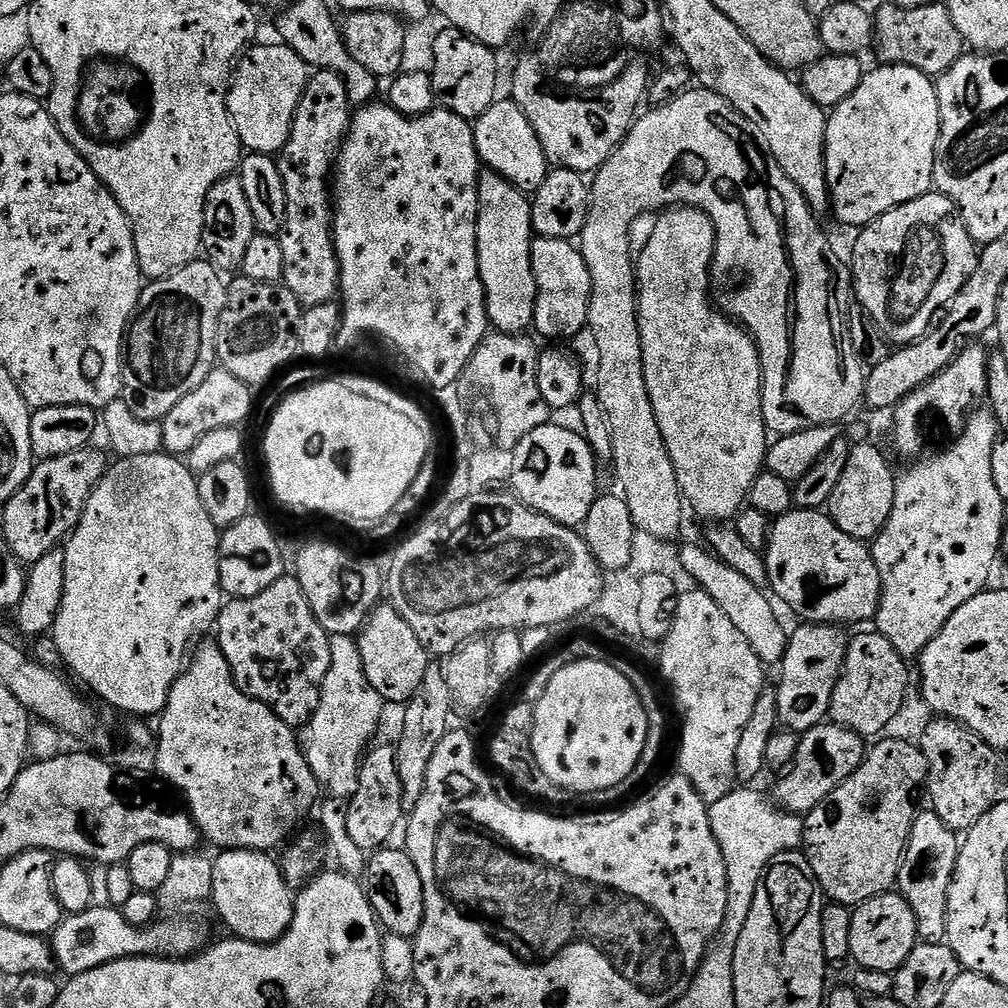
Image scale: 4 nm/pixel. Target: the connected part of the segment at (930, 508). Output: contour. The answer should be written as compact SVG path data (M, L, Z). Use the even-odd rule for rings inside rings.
M987 406L977 407L969 415L968 421L964 423L964 431L949 443L952 445L945 452L940 452L937 456L930 457L929 460L920 458L909 463L912 465L904 473L901 471L896 477L894 510L890 510L890 518L886 522L886 526L876 535L875 540L871 541L870 549L874 562L877 563L878 572L881 574L881 600L874 619L874 628L875 631L882 633L892 643L894 650L898 650L898 654L902 657L919 657L920 652L926 650L926 646L930 646L930 642L934 642L934 638L940 633L942 626L946 626L946 622L950 622L950 614L954 614L954 610L958 610L958 606L966 606L966 602L970 602L970 598L974 598L979 592L983 592L989 587L988 579L992 576L992 567L996 564L996 555L999 554L1000 543L1004 540L1004 508L1006 508L1006 502L994 486L994 477L992 477L990 467L992 451L1001 436L1000 425L996 423L996 416L992 413L991 408Z

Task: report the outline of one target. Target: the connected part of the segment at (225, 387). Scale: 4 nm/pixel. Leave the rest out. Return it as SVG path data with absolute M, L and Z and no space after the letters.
M219 366L210 370L206 378L202 378L201 384L195 390L190 390L174 410L165 416L162 425L163 451L170 456L187 457L190 450L194 450L195 444L206 434L214 430L222 430L222 426L235 428L243 425L243 420L252 412L253 389L242 378L234 378L230 370Z

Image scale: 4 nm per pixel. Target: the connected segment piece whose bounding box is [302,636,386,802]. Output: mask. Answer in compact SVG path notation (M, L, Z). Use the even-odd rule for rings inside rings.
M329 636L330 670L320 687L318 710L307 725L308 741L303 741L304 757L323 791L346 802L357 792L360 765L380 728L386 701L370 686L362 666L360 645L351 636Z

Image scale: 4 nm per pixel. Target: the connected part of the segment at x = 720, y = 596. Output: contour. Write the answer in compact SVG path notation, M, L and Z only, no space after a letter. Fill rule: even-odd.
M696 542L686 544L688 545L684 549L681 547L678 552L679 565L684 568L684 572L703 592L710 594L710 598L714 598L714 602L718 602L718 606L722 606L726 618L730 618L730 622L734 622L734 626L738 626L742 638L746 638L746 642L750 642L750 650L754 650L754 654L758 654L758 658L765 666L779 665L786 654L790 632L789 629L784 629L783 622L776 617L777 605L770 599L769 593L764 588L754 586L754 582L750 582L750 578L738 574L738 570L734 570L716 559L707 547L699 548L699 543Z

